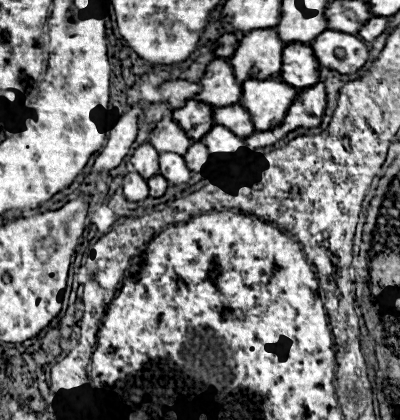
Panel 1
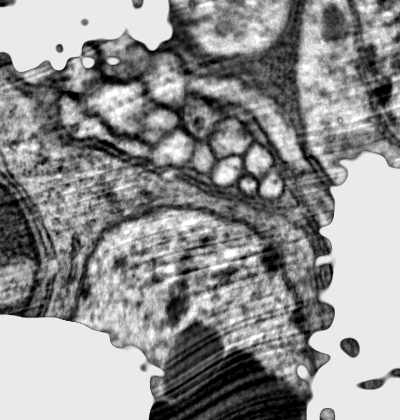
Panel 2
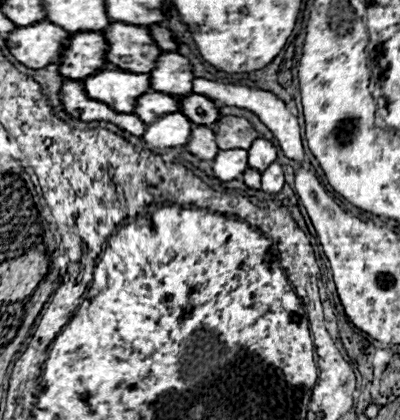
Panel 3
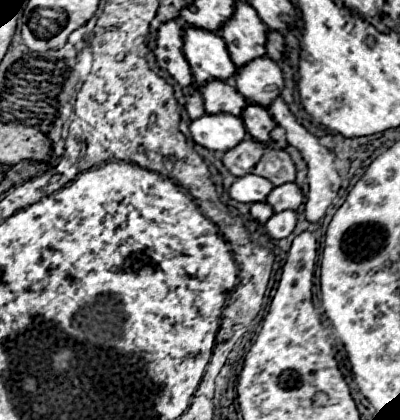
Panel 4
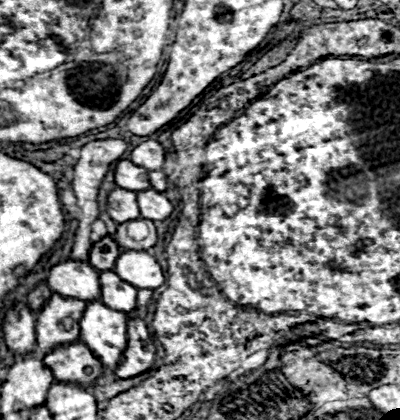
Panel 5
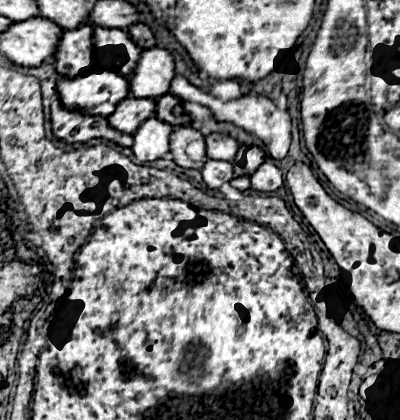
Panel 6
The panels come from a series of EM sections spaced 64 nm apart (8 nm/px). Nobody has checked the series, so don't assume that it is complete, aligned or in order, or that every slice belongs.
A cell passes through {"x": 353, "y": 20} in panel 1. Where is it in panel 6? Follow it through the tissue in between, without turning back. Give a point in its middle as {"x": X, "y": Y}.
{"x": 16, "y": 7}

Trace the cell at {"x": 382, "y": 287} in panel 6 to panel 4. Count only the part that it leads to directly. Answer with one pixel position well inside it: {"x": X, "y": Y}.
{"x": 288, "y": 395}

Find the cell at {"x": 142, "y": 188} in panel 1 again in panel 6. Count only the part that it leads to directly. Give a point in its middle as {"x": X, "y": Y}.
{"x": 267, "y": 178}

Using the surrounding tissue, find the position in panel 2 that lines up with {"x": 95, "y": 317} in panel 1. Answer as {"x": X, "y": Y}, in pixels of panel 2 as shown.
{"x": 305, "y": 314}

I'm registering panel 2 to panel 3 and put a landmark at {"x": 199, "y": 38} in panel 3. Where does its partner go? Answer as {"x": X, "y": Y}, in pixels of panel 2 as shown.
{"x": 187, "y": 27}

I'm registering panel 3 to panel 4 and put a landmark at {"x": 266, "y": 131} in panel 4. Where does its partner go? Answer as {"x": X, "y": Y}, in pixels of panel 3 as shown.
{"x": 200, "y": 107}

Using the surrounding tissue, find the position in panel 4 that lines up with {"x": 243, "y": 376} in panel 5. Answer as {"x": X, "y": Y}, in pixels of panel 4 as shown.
{"x": 66, "y": 104}

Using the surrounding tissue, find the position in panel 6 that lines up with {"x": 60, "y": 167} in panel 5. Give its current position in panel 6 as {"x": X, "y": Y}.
{"x": 272, "y": 84}

